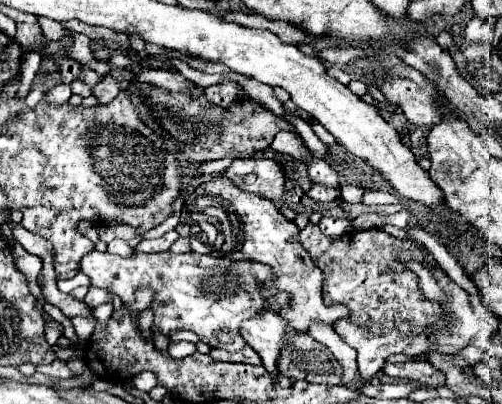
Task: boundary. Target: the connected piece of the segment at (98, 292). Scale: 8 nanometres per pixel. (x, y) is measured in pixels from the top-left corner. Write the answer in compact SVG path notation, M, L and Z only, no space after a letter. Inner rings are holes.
M90 287L90 289L88 289L88 293L86 293L86 299L84 299L84 303L86 303L90 309L94 309L94 307L98 307L98 305L112 303L112 299L114 299L114 295L110 295L110 293L108 293L108 289Z

